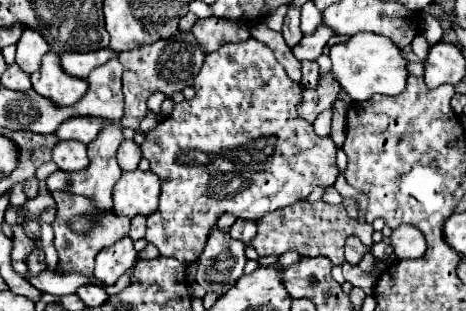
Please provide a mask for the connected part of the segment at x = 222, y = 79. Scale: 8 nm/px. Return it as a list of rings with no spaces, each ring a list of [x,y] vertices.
[[[247,39],[247,41],[241,41],[239,45],[223,45],[223,49],[217,49],[215,53],[207,55],[207,61],[203,65],[203,69],[199,71],[199,75],[195,77],[195,97],[193,99],[185,99],[181,103],[175,105],[173,113],[165,119],[161,119],[151,131],[145,133],[145,141],[141,143],[141,151],[143,151],[143,157],[149,159],[151,163],[151,171],[161,179],[161,195],[159,195],[159,207],[153,215],[147,217],[147,235],[145,239],[149,243],[153,243],[159,253],[163,257],[173,257],[185,265],[193,263],[199,259],[199,255],[203,253],[205,249],[205,243],[207,243],[207,237],[211,235],[213,227],[217,225],[219,217],[223,213],[229,213],[237,219],[253,219],[253,221],[259,221],[265,213],[273,213],[277,209],[283,209],[287,205],[293,205],[297,201],[301,201],[303,197],[307,197],[315,187],[329,187],[335,183],[337,179],[337,165],[335,165],[335,145],[329,137],[317,137],[315,131],[313,131],[313,125],[303,121],[299,115],[297,115],[297,105],[299,105],[299,97],[301,97],[301,85],[295,85],[289,81],[283,65],[279,65],[279,61],[275,59],[275,55],[271,53],[271,49],[267,49],[267,45],[255,41],[255,39]]]

